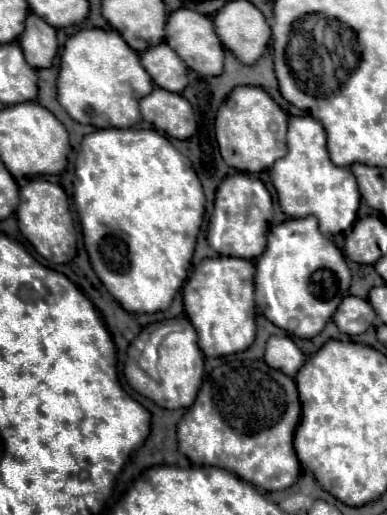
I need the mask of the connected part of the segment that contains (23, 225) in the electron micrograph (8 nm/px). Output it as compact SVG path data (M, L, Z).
M30 180L20 190L20 206L16 210L20 232L36 252L51 264L65 264L76 256L76 228L68 210L68 198L62 186L48 180Z

